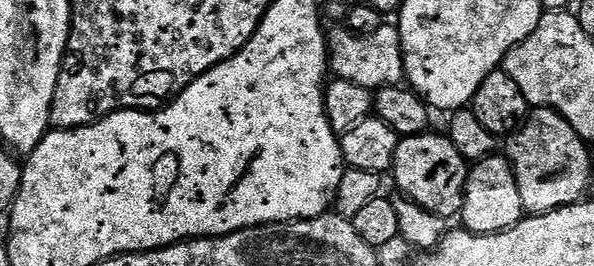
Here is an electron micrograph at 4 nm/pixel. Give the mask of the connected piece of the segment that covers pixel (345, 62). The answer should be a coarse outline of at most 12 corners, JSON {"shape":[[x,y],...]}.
{"shape":[[396,24],[327,37],[337,77],[374,91],[406,80]]}

